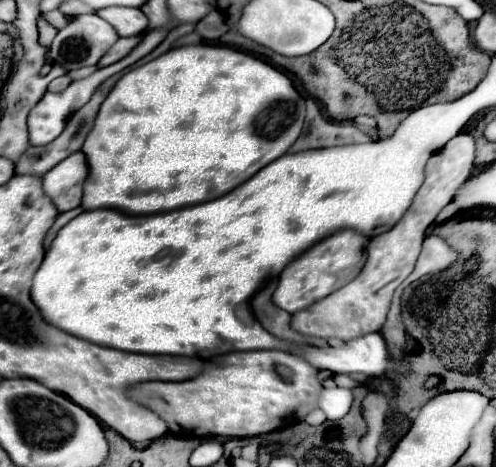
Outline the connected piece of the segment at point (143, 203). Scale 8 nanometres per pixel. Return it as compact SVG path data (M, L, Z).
M206 44L180 46L174 50L168 50L166 54L158 56L156 60L126 72L116 82L116 86L112 88L108 98L102 102L100 112L96 116L96 124L90 130L90 134L84 142L84 148L82 148L86 154L86 160L88 160L88 168L90 168L90 174L84 182L82 210L88 212L88 210L98 210L98 208L116 208L126 214L156 214L156 212L170 212L176 208L216 200L216 198L232 192L236 186L240 186L242 182L252 178L258 170L262 170L276 158L284 156L288 152L288 148L300 136L300 130L304 124L304 112L306 112L304 100L294 90L290 78L286 74L282 74L280 70L276 70L274 66L270 66L250 54L244 54L244 52L228 48L228 46L206 46Z

